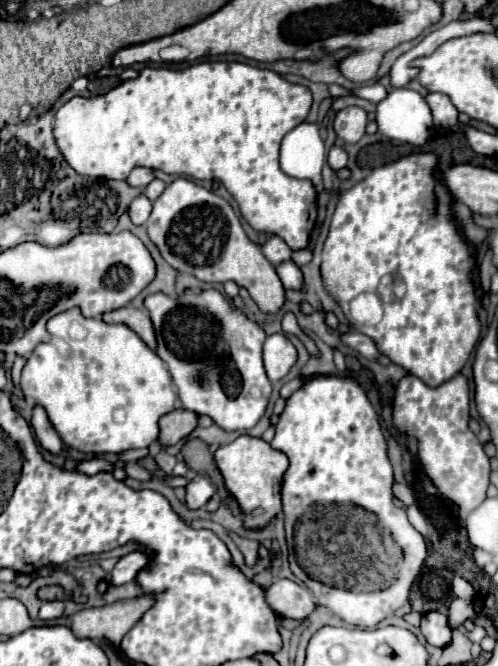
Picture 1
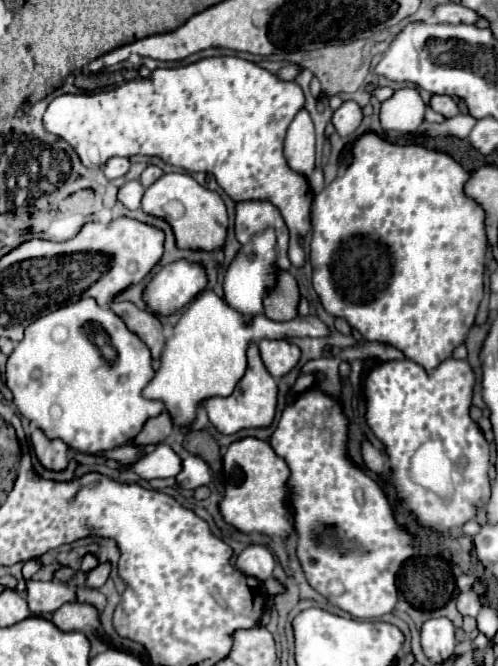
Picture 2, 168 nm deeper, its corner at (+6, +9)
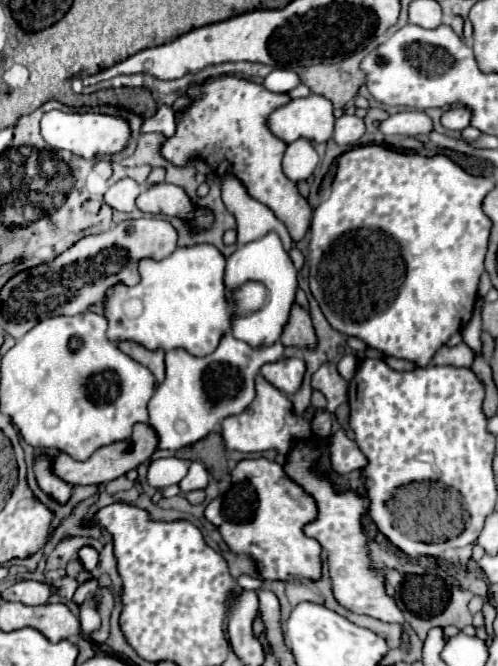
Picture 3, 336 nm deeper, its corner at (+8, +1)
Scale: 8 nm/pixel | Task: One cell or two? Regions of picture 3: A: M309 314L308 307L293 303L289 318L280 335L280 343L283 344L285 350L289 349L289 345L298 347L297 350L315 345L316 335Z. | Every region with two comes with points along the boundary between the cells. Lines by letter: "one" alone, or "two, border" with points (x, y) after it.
A: one

